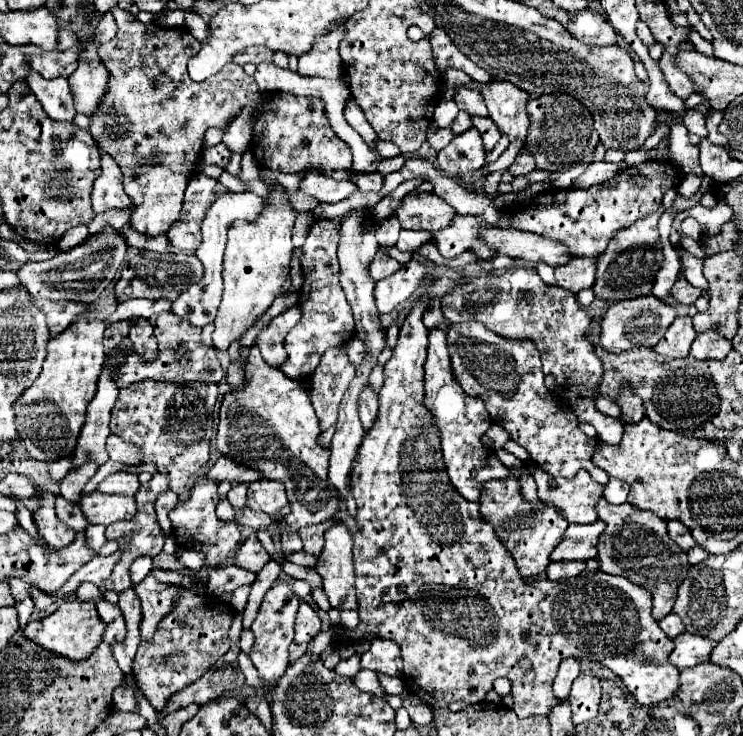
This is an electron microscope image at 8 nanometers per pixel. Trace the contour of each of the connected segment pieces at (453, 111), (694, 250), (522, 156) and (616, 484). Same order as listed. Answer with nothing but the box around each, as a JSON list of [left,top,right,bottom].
[[432,99,460,127],[681,233,705,260],[508,147,536,177],[604,477,630,505]]

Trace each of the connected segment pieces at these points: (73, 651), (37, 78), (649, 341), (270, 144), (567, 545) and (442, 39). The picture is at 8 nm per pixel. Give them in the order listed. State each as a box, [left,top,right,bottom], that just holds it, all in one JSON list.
[[24,599,106,661],[26,71,76,121],[600,295,676,353],[252,93,350,173],[552,519,606,561],[430,27,494,83]]

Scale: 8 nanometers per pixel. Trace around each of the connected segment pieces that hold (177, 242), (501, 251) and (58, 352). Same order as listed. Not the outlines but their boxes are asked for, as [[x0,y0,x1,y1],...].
[[166,173,228,253],[484,229,572,267],[14,305,128,461]]

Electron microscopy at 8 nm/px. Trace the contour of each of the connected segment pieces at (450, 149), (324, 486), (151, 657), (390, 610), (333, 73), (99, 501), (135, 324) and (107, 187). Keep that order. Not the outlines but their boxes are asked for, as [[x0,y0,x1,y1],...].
[[438,127,486,175],[216,344,340,535],[134,589,234,711],[312,297,680,719],[298,21,344,79],[80,491,136,525],[128,317,156,359],[92,153,132,213]]

